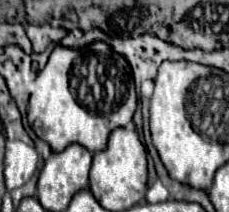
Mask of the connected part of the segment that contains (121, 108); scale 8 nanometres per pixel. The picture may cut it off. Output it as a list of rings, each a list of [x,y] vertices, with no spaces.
[[[98,42],[84,50],[58,46],[34,80],[28,124],[40,140],[48,142],[52,152],[62,152],[70,144],[80,144],[90,152],[102,152],[112,130],[126,128],[132,122],[136,102],[138,96],[128,62],[108,44]]]

